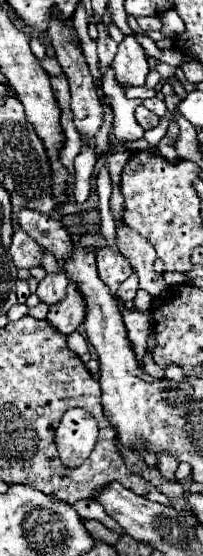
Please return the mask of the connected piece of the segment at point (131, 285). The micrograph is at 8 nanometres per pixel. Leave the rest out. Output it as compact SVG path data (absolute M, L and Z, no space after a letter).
M130 276L118 290L116 290L116 296L122 300L122 302L126 302L126 300L134 300L134 296L136 296L136 290L138 290L138 276Z

